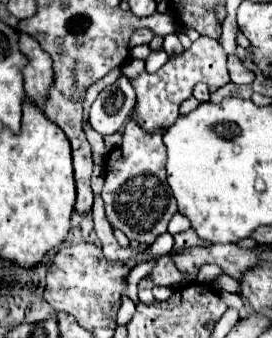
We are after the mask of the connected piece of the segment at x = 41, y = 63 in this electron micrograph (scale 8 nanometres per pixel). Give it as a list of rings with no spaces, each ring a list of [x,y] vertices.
[[[19,32],[19,48],[27,56],[27,66],[23,68],[27,98],[33,100],[37,106],[43,106],[49,86],[53,82],[51,56],[39,46],[39,42],[35,42],[35,38],[23,32]]]

